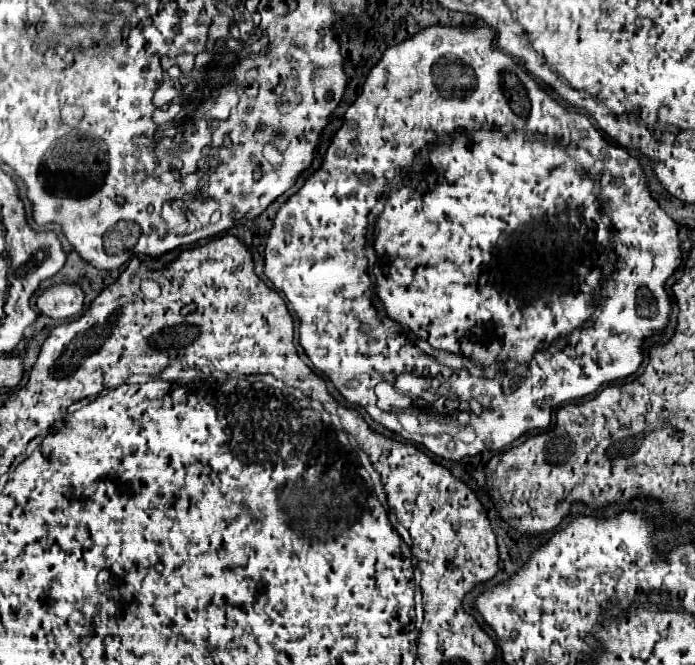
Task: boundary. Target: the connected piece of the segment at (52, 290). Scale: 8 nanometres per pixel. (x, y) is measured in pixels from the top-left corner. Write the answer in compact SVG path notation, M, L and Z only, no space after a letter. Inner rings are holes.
M51 284L37 298L37 308L55 320L65 320L81 314L85 292L77 284Z

